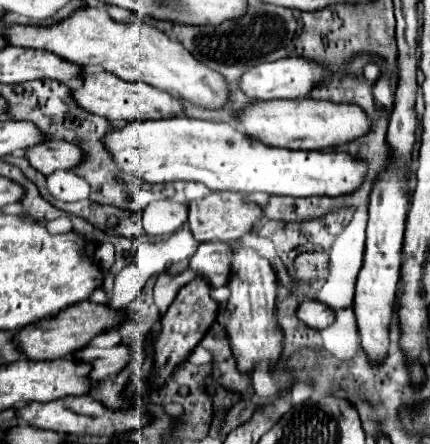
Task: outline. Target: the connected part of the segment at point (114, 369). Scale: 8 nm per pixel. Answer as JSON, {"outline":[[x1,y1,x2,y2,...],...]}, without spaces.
{"outline":[[114,345,114,347,84,347,76,353,76,359,86,361,92,365,92,379,104,381,108,377,116,377,134,357,134,351,128,345]]}

